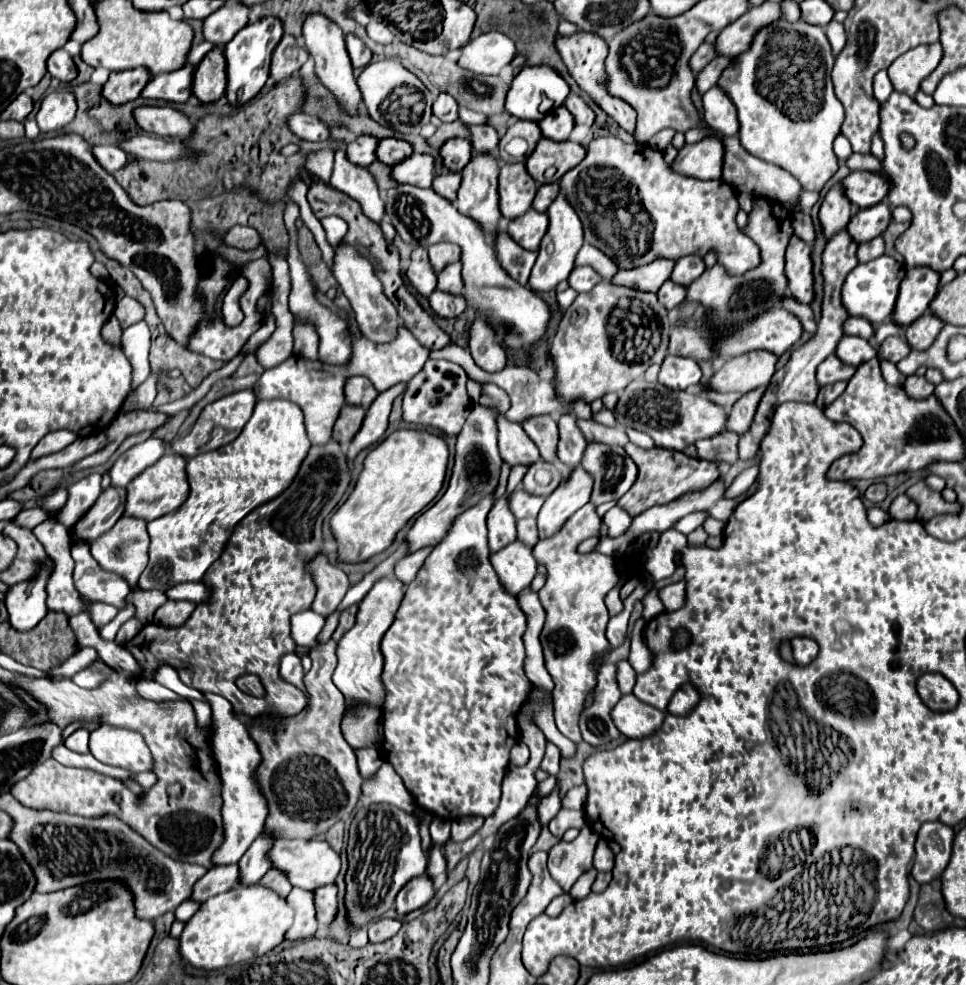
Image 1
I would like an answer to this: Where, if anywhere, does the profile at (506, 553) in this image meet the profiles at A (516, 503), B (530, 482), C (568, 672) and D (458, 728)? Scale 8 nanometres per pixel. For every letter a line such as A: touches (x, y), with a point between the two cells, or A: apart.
A: apart
B: apart
C: touches (535, 556)
D: touches (499, 577)

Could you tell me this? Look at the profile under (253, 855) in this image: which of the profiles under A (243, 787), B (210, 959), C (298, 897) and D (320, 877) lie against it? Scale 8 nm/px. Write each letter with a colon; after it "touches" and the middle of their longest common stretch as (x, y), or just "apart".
A: touches (248, 847)
B: touches (247, 884)
C: apart
D: touches (266, 852)

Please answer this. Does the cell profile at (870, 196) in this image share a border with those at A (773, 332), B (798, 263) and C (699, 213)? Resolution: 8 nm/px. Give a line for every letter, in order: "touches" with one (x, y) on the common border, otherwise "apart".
A: apart
B: apart
C: apart

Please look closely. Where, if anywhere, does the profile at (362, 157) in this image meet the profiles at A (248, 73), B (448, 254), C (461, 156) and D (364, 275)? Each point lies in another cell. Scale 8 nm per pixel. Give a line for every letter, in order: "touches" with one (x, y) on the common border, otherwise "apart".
A: apart
B: apart
C: apart
D: apart

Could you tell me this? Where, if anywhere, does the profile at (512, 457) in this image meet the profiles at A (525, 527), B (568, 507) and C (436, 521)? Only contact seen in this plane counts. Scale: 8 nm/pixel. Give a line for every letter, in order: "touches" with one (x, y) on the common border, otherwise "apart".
A: apart
B: apart
C: touches (496, 438)

